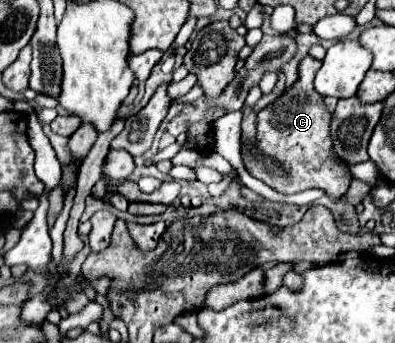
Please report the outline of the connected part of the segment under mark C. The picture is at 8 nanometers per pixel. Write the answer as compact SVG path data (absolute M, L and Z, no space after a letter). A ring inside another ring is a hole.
M305 57L299 63L299 79L291 87L285 87L283 95L277 101L273 101L269 107L265 107L257 113L257 135L255 135L253 141L241 143L241 155L245 159L247 171L255 179L261 179L263 183L267 183L271 189L275 189L279 193L299 193L299 191L305 191L305 189L323 189L331 199L339 199L349 189L351 173L349 173L347 167L343 167L339 163L339 159L333 151L331 129L329 129L331 113L327 111L327 107L323 103L323 97L319 93L315 93L315 87L313 87L313 79L315 79L315 73L319 71L319 67L321 67L321 61L317 61L313 57ZM265 157L271 157L275 161L275 165L281 169L281 173L269 171L263 163Z

